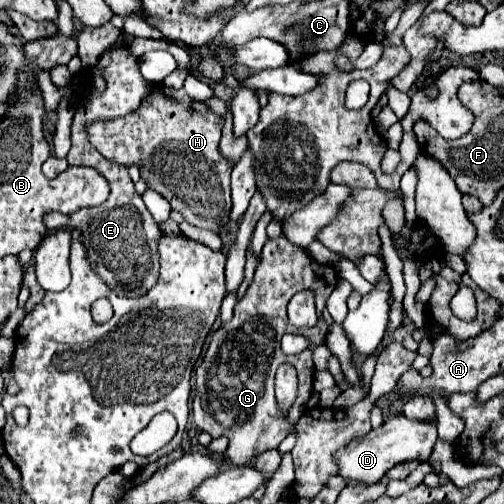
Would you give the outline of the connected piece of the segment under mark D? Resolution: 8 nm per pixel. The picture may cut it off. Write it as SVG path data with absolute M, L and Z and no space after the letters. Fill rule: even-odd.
M405 415L389 417L387 421L383 421L381 427L371 429L367 435L353 439L347 447L335 451L333 459L339 467L337 475L343 477L345 481L361 481L365 485L375 485L397 463L411 461L411 459L425 461L431 455L435 439L437 439L435 423L415 423L409 421Z

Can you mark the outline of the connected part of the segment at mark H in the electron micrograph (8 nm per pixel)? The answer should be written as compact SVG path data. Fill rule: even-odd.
M157 85L157 89L151 87L143 97L141 109L113 121L97 121L87 127L87 133L103 157L125 167L139 165L147 187L163 195L171 203L171 209L181 211L187 223L223 235L227 233L225 227L231 213L229 175L233 163L219 151L223 117L215 115L207 103L203 109L199 107L201 103L189 99L183 89L175 91L167 85ZM177 187L189 187L193 205L177 205Z

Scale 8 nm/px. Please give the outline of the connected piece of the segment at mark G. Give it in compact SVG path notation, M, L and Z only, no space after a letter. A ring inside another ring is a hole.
M283 235L279 239L269 239L261 251L261 261L257 263L255 269L255 277L249 285L249 289L245 291L245 295L241 297L241 301L235 305L233 309L233 317L223 323L209 341L207 353L205 357L199 361L197 369L195 369L195 399L193 399L193 421L195 425L209 433L211 437L227 437L229 439L229 447L225 449L225 453L221 455L221 459L225 463L235 463L235 465L243 465L249 463L251 459L259 456L263 452L278 448L279 443L291 433L293 423L289 423L289 419L285 419L275 405L275 371L281 363L295 363L297 375L299 375L299 395L295 399L295 415L301 415L303 409L301 405L309 399L309 395L313 393L313 363L311 363L311 351L303 351L301 355L285 355L281 351L281 337L287 333L289 329L289 319L287 319L287 305L289 299L297 293L297 291L313 291L315 295L315 305L317 305L317 315L319 321L315 327L311 329L303 329L303 335L307 335L311 339L311 343L325 343L325 335L327 335L327 323L321 315L327 297L331 295L331 291L337 285L337 271L329 265L321 265L315 259L311 259L311 255L301 249L301 247L291 247L291 243L287 243L287 239L283 239Z

